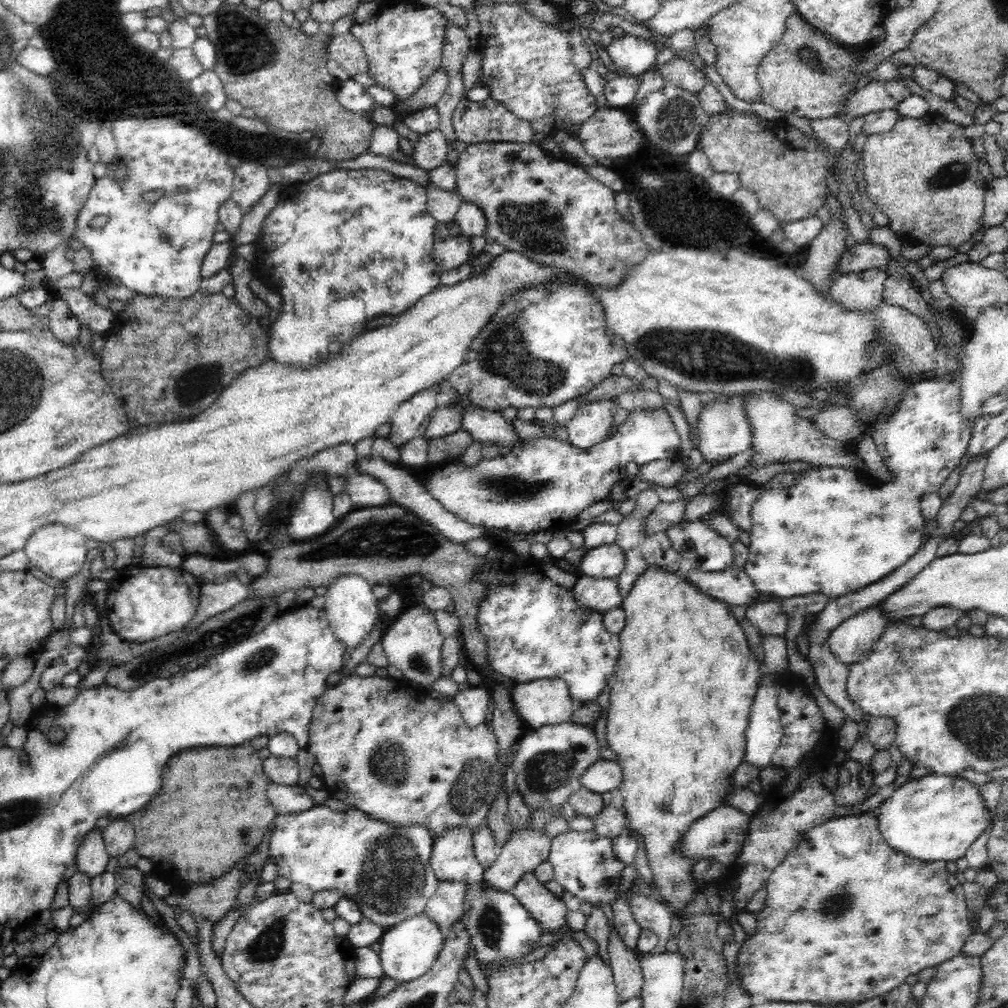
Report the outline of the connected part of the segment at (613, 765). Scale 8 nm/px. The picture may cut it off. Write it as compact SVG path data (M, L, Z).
M598 759L582 774L582 786L595 793L616 792L622 781L622 765L614 759Z

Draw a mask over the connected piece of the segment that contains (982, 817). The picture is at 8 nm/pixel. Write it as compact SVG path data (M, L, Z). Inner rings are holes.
M928 774L916 779L910 779L893 790L889 790L886 800L880 807L875 809L879 833L883 841L891 849L899 853L906 853L912 858L924 861L944 860L946 862L956 861L965 856L968 848L983 834L989 826L994 824L993 814L987 810L980 795L980 789L974 782L963 777L948 776L942 774Z

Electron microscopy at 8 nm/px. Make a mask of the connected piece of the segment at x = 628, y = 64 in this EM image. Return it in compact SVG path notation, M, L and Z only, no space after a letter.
M628 34L612 40L606 49L617 68L627 74L648 71L659 51L651 41Z

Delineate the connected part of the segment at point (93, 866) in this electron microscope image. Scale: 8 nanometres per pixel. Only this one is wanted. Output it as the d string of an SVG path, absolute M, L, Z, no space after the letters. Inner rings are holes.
M95 829L79 847L75 860L77 871L94 878L105 872L109 857L103 832Z

